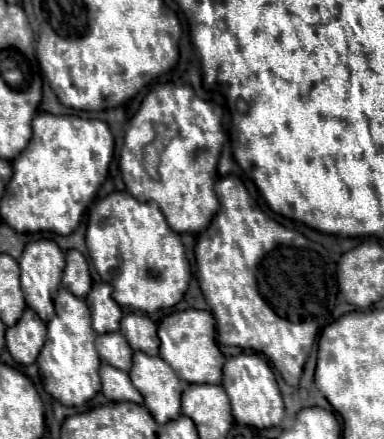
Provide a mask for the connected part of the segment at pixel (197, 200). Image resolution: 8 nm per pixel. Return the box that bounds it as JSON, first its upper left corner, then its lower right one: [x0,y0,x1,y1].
[119,83,226,235]

